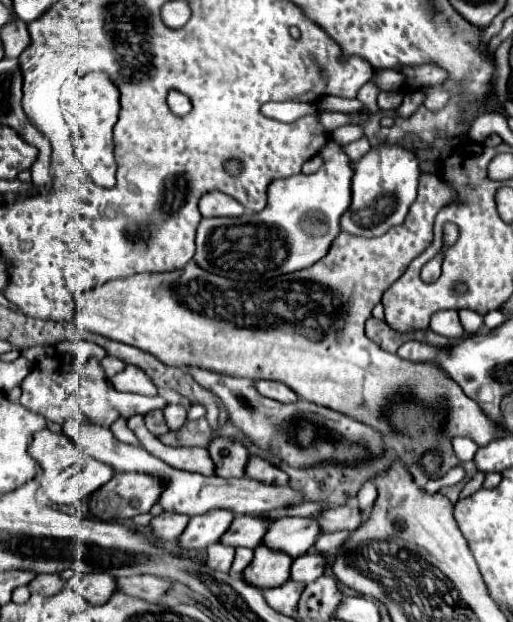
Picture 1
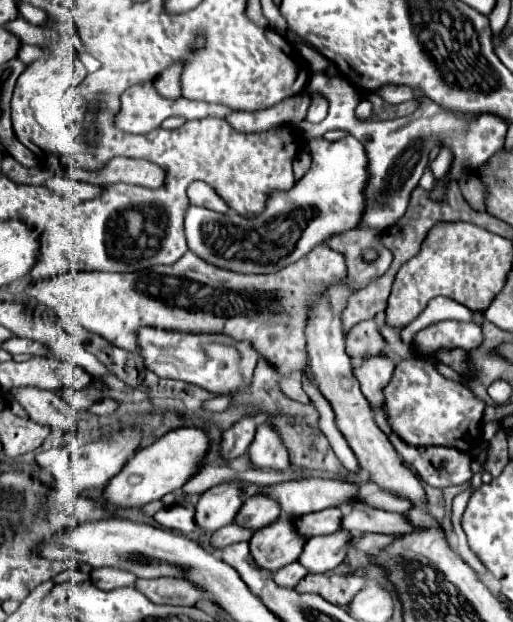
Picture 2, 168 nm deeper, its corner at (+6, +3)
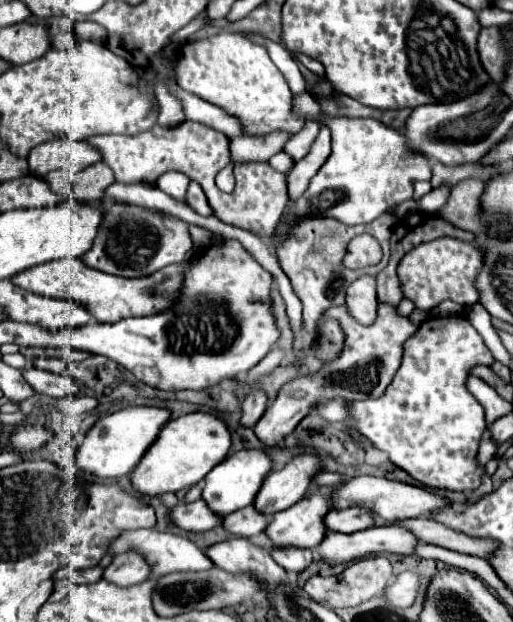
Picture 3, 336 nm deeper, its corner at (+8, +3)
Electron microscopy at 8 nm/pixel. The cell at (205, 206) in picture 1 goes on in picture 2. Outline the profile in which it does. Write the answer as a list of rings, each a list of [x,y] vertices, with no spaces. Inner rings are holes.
[[[193,182],[187,188],[187,198],[189,198],[191,204],[203,206],[203,208],[209,208],[209,210],[215,210],[215,212],[221,212],[221,214],[229,212],[229,206],[205,182]]]

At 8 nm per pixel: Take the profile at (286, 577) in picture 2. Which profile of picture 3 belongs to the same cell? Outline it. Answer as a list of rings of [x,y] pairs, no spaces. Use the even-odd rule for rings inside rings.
[[[279,548],[279,550],[273,550],[271,552],[273,560],[285,568],[287,572],[293,572],[293,574],[299,574],[303,572],[311,562],[313,562],[313,554],[311,550],[293,550],[293,548]]]

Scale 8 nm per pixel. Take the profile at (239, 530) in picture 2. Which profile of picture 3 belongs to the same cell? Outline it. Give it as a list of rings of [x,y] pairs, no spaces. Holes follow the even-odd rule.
[[[247,506],[243,510],[237,510],[229,516],[223,518],[223,528],[225,532],[241,538],[253,538],[255,534],[261,534],[267,526],[269,518],[259,514],[253,506]]]

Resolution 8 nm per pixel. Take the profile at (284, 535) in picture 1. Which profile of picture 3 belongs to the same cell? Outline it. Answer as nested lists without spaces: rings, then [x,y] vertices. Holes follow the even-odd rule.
[[[363,508],[331,510],[329,514],[325,514],[325,526],[331,532],[351,534],[351,532],[375,526],[375,514],[369,510],[363,510]]]

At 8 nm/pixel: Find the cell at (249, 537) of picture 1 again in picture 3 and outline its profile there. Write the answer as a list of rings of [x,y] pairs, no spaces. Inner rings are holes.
[[[303,454],[293,458],[283,470],[271,472],[255,496],[255,510],[261,510],[261,514],[271,516],[293,506],[305,496],[311,478],[319,472],[319,468],[321,464],[317,456]]]

